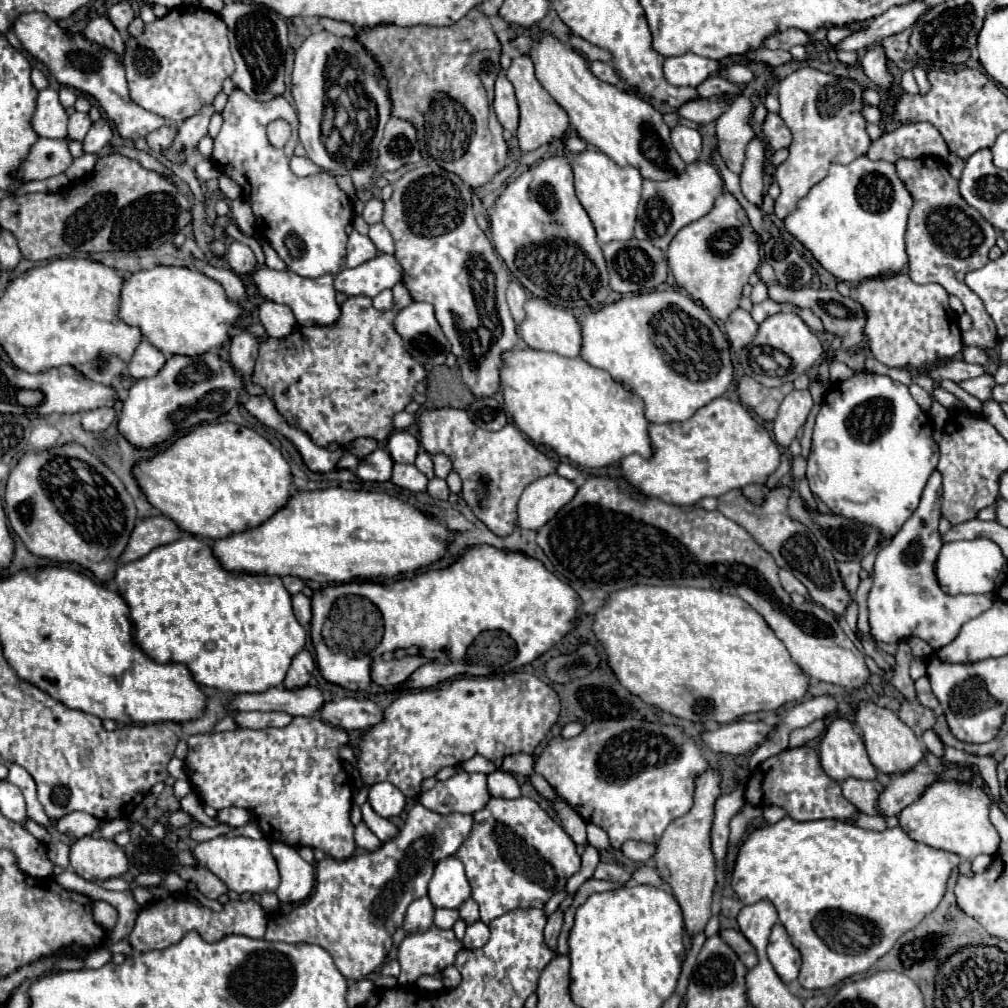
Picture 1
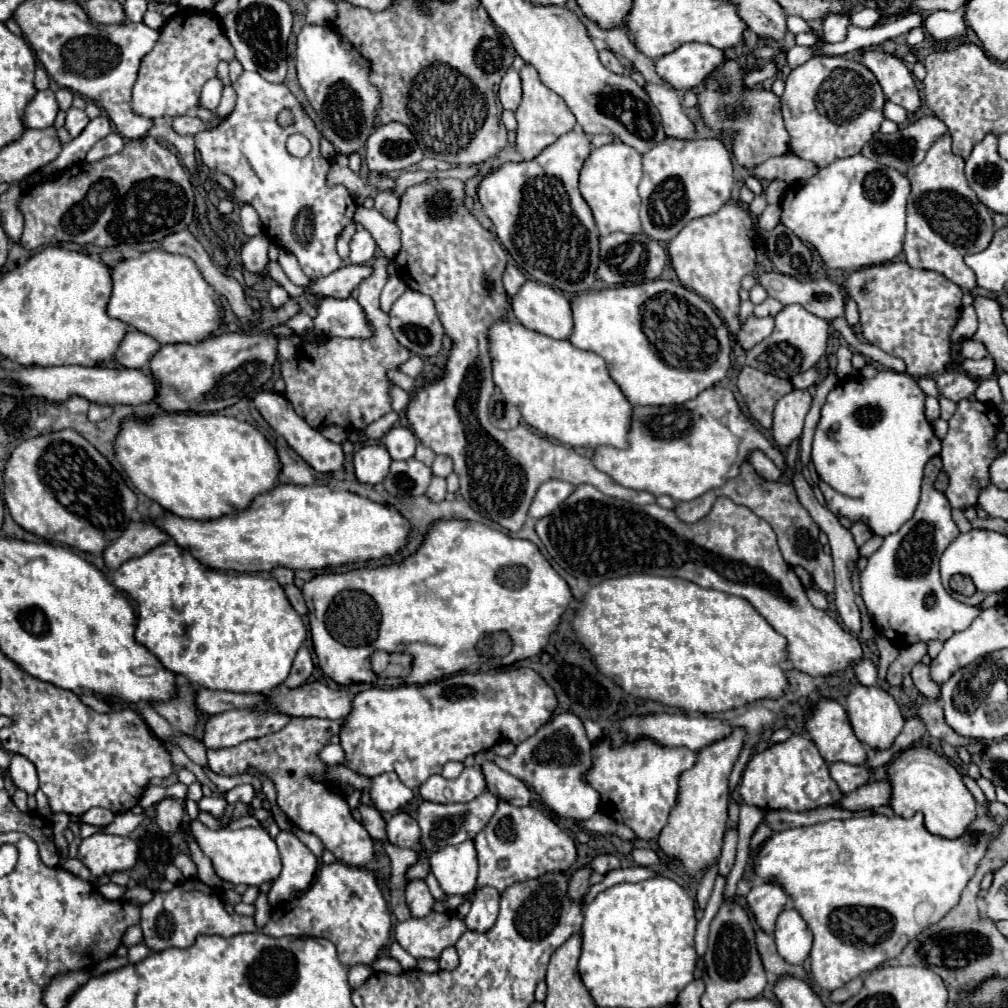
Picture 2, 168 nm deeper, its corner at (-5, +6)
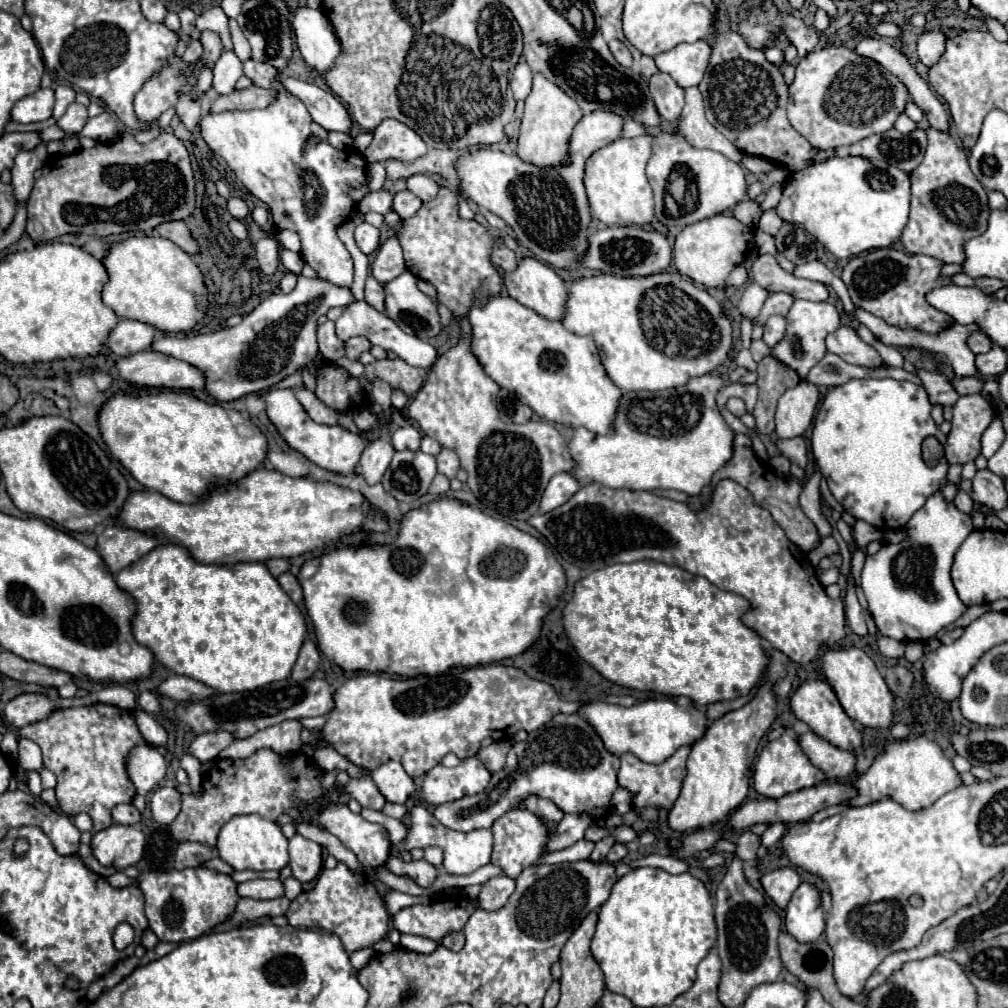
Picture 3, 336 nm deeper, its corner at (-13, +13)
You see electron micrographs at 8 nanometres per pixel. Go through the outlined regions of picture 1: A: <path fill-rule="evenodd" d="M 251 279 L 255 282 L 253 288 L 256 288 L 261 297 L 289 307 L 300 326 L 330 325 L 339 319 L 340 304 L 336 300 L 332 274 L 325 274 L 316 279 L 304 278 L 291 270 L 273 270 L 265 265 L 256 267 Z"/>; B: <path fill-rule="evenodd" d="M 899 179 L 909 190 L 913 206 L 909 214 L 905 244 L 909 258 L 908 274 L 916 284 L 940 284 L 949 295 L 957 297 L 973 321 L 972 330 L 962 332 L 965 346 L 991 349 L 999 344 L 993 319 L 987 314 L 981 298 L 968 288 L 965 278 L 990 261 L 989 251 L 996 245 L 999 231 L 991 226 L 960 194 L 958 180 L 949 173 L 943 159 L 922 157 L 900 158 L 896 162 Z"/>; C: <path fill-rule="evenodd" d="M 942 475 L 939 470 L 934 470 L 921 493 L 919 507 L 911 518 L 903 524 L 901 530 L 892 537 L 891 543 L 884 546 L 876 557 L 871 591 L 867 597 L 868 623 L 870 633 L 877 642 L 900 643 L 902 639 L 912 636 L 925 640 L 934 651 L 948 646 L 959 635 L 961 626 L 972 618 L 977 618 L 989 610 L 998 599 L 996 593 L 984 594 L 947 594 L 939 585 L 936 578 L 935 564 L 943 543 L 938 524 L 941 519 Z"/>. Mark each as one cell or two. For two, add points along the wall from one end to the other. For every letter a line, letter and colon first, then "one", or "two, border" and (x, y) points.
A: one
B: one
C: one

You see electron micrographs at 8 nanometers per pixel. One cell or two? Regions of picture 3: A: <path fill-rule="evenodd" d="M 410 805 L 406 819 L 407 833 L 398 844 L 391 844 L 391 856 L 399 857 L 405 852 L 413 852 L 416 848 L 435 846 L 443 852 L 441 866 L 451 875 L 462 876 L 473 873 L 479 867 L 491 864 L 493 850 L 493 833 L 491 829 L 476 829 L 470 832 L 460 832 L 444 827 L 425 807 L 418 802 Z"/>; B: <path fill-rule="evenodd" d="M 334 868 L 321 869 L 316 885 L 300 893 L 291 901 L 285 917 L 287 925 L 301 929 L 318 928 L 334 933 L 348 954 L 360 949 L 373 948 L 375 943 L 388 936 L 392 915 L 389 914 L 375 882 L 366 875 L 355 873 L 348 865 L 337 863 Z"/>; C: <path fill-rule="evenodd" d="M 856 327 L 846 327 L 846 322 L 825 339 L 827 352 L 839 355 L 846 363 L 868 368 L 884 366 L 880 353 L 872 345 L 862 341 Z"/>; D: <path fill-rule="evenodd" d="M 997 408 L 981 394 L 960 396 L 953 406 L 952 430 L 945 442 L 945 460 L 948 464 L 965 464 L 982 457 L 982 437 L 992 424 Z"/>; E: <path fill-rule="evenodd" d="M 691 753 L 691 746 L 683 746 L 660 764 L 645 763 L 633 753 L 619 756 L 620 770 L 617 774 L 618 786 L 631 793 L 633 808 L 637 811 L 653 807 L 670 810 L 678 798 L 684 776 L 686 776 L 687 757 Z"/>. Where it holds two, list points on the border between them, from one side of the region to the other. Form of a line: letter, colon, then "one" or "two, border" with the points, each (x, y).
A: one
B: one
C: one
D: one
E: one

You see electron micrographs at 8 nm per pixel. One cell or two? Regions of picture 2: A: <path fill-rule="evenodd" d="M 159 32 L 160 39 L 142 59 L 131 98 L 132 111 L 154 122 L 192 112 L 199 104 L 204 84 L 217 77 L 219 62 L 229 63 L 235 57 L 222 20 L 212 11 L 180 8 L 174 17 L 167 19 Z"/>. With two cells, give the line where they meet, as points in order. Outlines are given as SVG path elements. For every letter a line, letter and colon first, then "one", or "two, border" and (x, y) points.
A: one

